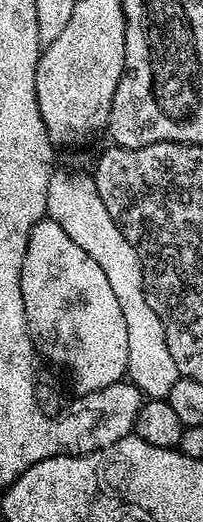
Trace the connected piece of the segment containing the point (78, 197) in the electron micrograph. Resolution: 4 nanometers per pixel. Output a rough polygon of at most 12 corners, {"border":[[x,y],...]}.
{"border":[[54,170],[46,216],[103,269],[127,320],[128,382],[179,378],[141,262],[92,178]]}

